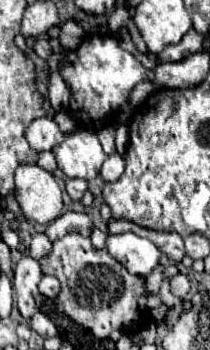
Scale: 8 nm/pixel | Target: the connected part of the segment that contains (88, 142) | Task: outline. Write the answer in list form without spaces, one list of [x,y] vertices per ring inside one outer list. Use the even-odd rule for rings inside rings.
[[[88,130],[70,134],[52,152],[56,154],[58,168],[68,178],[84,178],[84,180],[96,178],[102,162],[108,158],[100,146],[98,136]]]

